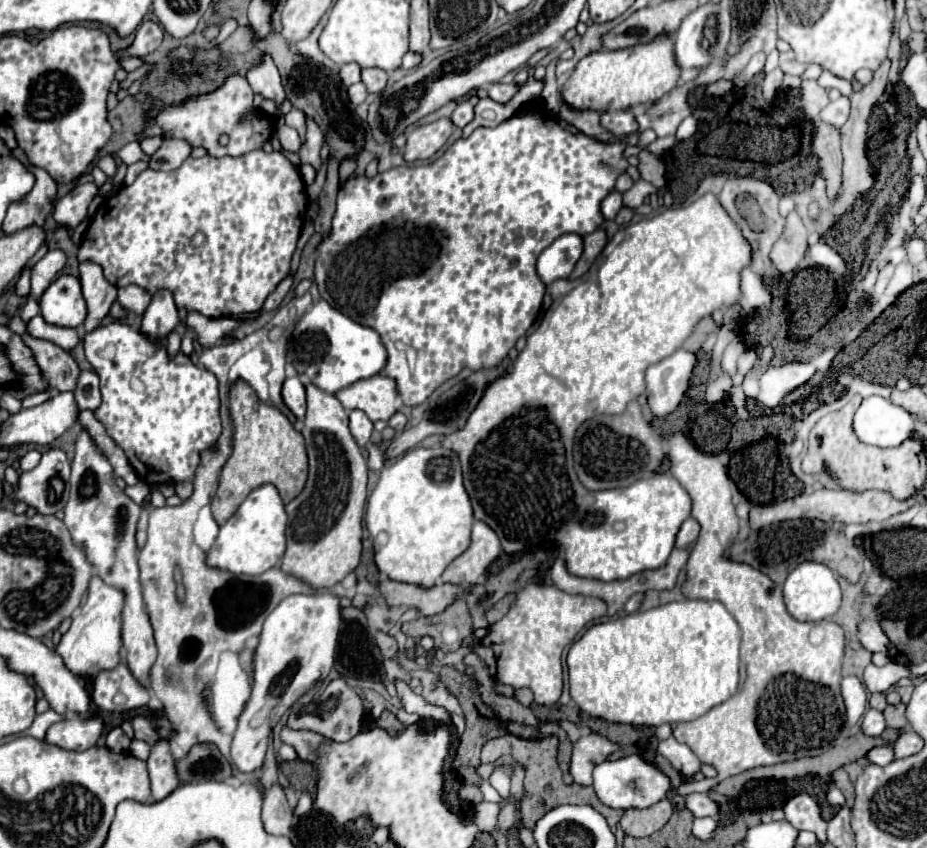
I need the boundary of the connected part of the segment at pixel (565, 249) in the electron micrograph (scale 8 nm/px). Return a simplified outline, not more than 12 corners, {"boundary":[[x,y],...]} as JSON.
{"boundary":[[581,235],[555,239],[537,259],[545,285],[569,277],[583,253]]}

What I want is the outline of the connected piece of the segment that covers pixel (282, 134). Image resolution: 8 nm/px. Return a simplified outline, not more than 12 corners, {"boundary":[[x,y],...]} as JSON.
{"boundary":[[283,125],[277,129],[285,151],[299,151],[301,141],[295,129]]}

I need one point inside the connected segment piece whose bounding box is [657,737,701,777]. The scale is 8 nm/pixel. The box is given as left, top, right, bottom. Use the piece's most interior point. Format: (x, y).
(680, 756)

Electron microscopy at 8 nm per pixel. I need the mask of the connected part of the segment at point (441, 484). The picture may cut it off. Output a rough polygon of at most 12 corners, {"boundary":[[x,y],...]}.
{"boundary":[[457,453],[381,469],[365,523],[375,565],[433,587],[471,543]]}

